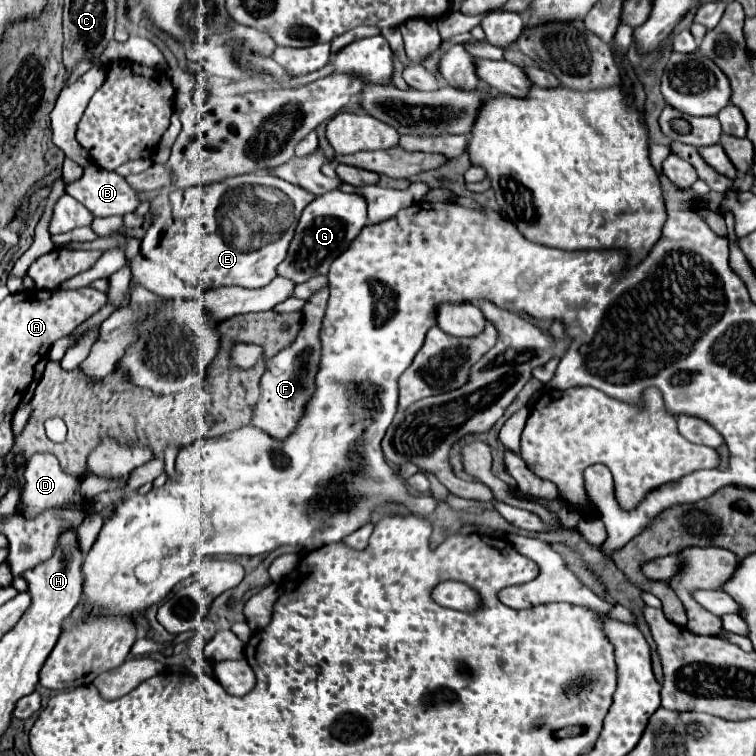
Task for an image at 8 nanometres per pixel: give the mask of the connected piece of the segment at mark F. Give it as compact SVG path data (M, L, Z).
M321 289L317 291L301 309L303 313L303 327L295 339L295 343L291 343L291 347L287 347L285 351L281 351L279 355L275 355L273 359L267 361L267 371L261 379L261 397L257 401L255 413L253 413L253 425L263 429L267 435L275 437L275 439L283 439L287 437L295 425L299 423L299 417L303 415L303 407L307 403L307 397L311 397L313 393L313 379L319 367L319 353L321 353L321 343L319 343L319 329L321 329L321 319L327 307L327 297L329 297L329 289Z

